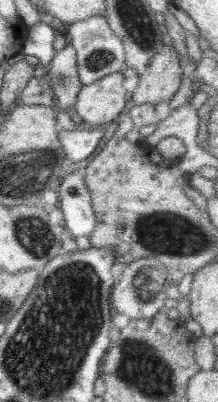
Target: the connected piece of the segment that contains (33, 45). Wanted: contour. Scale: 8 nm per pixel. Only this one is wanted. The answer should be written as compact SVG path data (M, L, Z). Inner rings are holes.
M41 21L33 26L29 26L28 35L20 54L38 58L41 66L51 64L56 53L53 42L55 41L58 29L59 25L57 24L46 24Z

